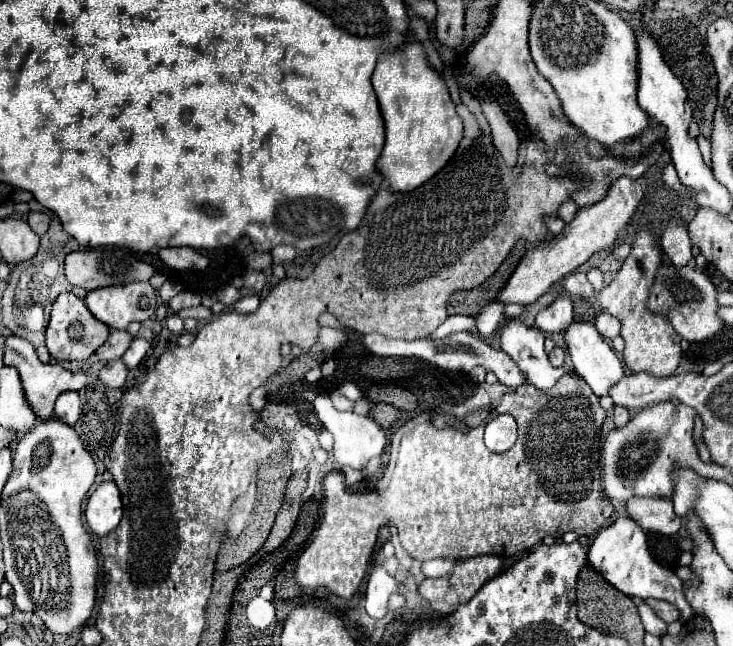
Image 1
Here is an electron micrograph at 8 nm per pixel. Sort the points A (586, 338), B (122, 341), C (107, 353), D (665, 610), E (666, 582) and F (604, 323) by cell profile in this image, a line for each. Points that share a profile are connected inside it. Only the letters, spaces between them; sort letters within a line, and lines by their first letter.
A
B C
D
E
F

